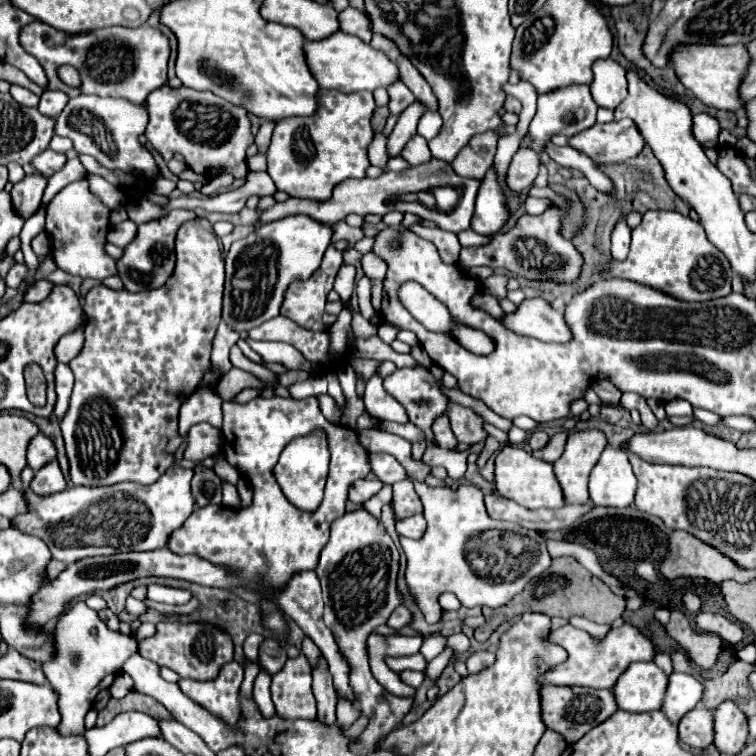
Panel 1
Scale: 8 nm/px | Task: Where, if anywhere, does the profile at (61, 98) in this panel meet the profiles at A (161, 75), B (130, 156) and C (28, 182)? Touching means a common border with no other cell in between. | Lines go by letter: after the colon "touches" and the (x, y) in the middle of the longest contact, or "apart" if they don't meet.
A: touches (59, 90)
B: touches (63, 108)
C: apart

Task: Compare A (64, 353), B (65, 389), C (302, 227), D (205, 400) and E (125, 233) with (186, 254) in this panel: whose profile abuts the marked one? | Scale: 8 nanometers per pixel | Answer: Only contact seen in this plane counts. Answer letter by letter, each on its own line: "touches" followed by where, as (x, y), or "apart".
A: touches (82, 346)
B: touches (71, 391)
C: touches (223, 287)
D: touches (179, 411)
E: apart

